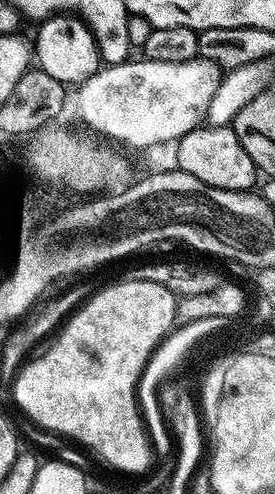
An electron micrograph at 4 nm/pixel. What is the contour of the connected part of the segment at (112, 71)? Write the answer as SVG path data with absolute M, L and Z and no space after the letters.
M132 59L120 65L100 67L74 90L73 109L75 105L76 115L88 125L86 128L92 134L112 142L120 141L115 142L120 146L147 149L166 141L178 142L187 132L200 128L206 118L207 108L221 80L221 70L211 61L202 59L142 60Z

